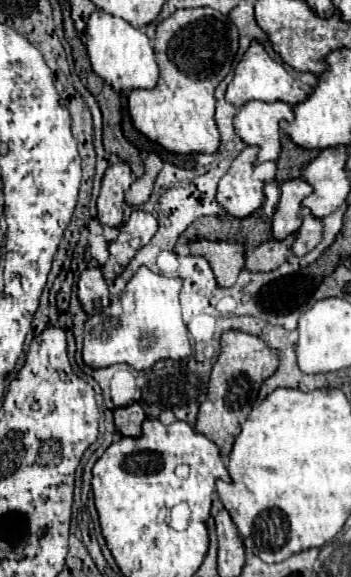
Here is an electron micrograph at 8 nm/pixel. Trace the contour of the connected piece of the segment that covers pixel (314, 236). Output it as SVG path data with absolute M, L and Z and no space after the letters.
M303 208L299 212L299 216L301 216L301 228L297 232L297 240L291 246L291 252L295 256L305 256L307 252L311 252L319 244L323 226L321 226L321 220L313 218L307 208Z

